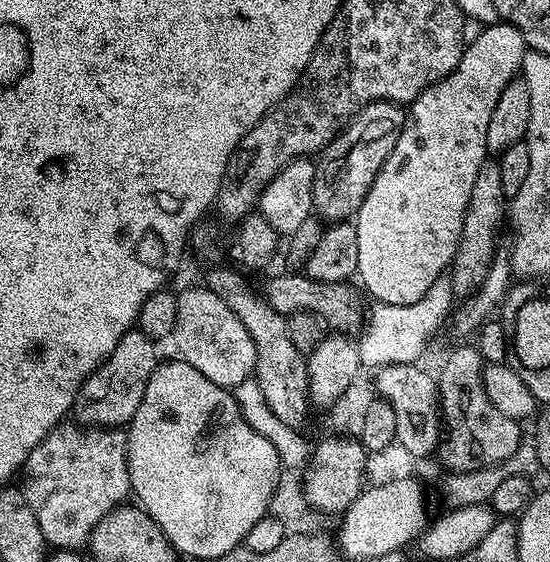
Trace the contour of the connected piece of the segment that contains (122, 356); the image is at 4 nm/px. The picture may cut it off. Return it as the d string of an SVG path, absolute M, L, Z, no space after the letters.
M130 330L114 346L110 358L86 378L76 397L75 411L80 411L79 419L88 426L127 426L132 423L134 414L146 394L146 384L154 374L158 363L156 357L157 341L139 330Z

